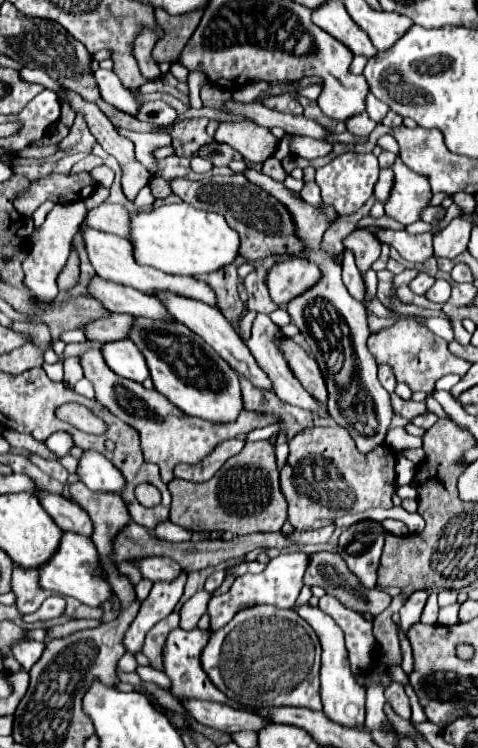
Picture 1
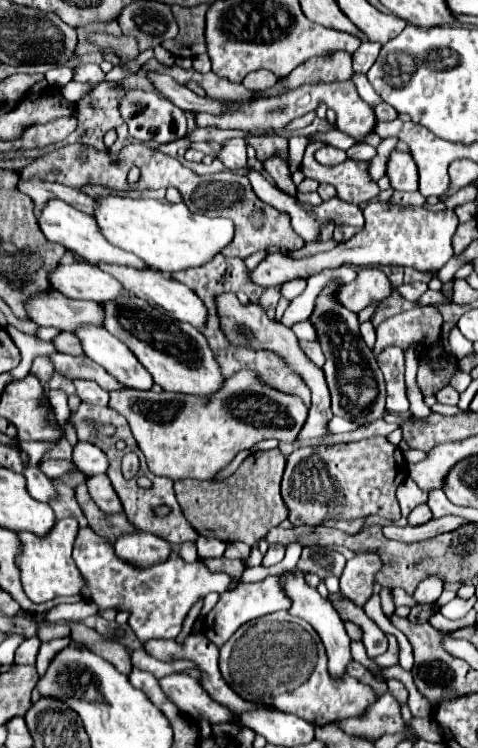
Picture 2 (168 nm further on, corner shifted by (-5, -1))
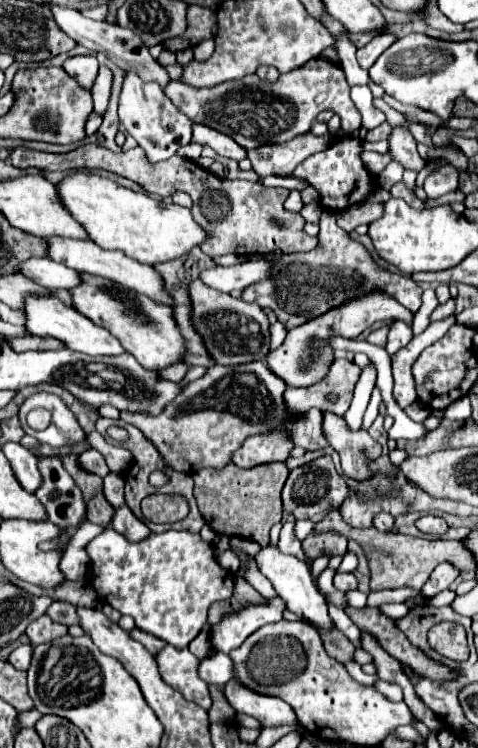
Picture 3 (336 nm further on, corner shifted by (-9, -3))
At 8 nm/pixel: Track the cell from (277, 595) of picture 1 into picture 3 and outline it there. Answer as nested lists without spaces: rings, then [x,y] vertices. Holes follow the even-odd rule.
[[[280,597],[266,599],[262,605],[244,605],[238,615],[226,615],[218,627],[212,627],[210,631],[210,643],[212,649],[228,653],[244,643],[248,635],[252,635],[256,629],[260,629],[266,623],[274,623],[282,619],[282,611],[286,609],[286,603]]]

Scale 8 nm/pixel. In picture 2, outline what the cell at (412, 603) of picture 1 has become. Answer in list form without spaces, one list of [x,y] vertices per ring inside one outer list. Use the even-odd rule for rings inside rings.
[[[428,577],[428,579],[424,579],[424,581],[416,587],[414,599],[416,599],[420,605],[424,605],[424,603],[432,605],[432,603],[436,603],[436,599],[440,597],[442,585],[444,585],[444,581],[442,581],[440,577]]]

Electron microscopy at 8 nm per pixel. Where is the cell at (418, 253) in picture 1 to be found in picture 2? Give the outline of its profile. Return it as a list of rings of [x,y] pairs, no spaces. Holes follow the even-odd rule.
[[[374,201],[364,207],[366,225],[360,233],[356,233],[350,241],[339,244],[326,253],[318,253],[306,259],[290,259],[284,253],[266,255],[252,271],[252,283],[260,287],[272,287],[296,277],[310,277],[322,269],[334,269],[343,264],[356,266],[398,265],[412,267],[416,271],[438,271],[442,269],[454,255],[452,251],[452,235],[458,227],[458,217],[452,209],[434,213],[422,207],[398,207],[390,201]]]

